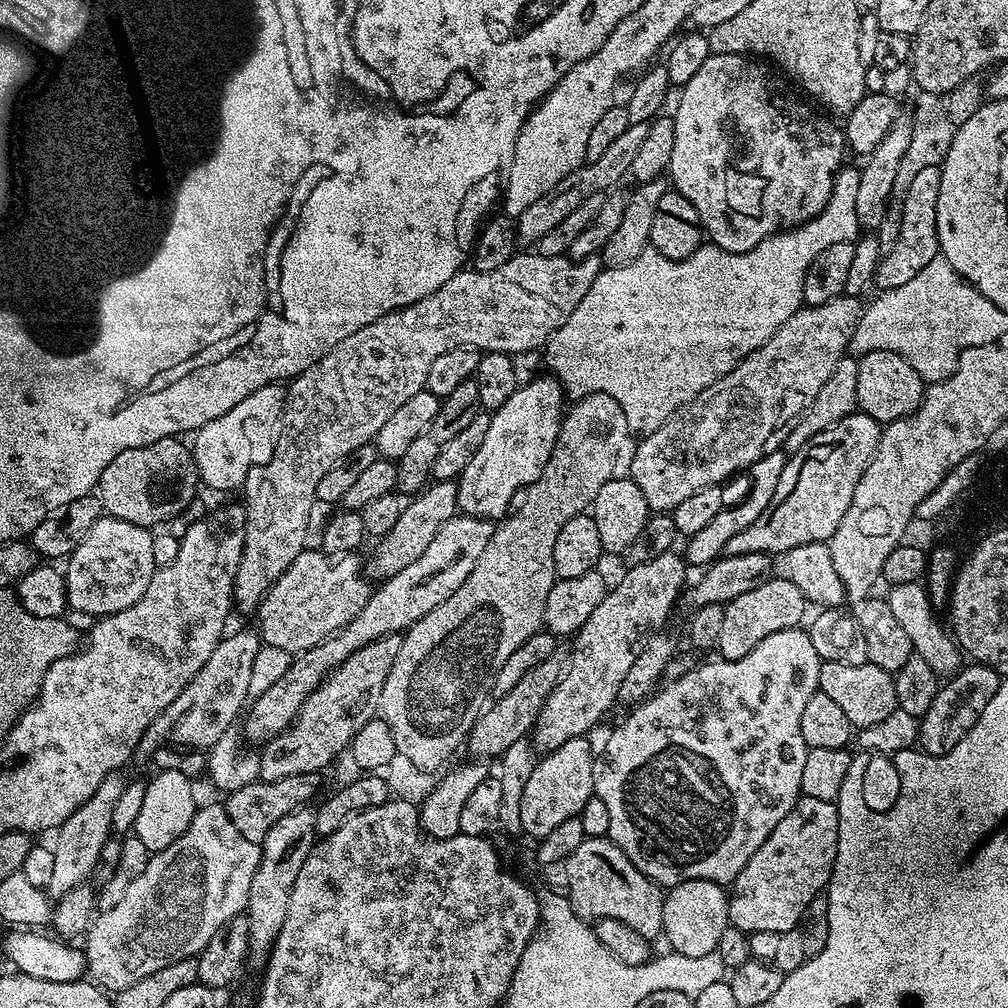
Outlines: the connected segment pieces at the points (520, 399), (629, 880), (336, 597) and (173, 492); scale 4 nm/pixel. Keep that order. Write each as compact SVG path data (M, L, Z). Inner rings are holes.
M543 375L529 384L521 383L514 394L510 394L510 398L506 398L506 402L502 402L502 406L491 413L492 421L490 430L486 430L486 439L482 441L482 446L478 446L474 458L470 458L470 466L466 466L466 470L456 480L458 509L463 515L477 516L493 522L507 517L518 494L523 493L529 484L533 484L542 474L546 462L550 462L550 454L558 442L558 434L564 421L566 393L555 376Z
M586 838L580 843L578 850L574 850L574 854L570 854L564 861L562 871L568 879L566 889L568 901L572 903L572 909L581 920L595 922L604 918L614 918L618 922L626 922L630 930L638 930L638 934L649 938L659 937L663 933L664 892L661 885L655 884L646 874L642 874L642 870L638 870L638 866L634 866L634 862L630 862L630 858L626 858L626 854L612 843L611 839Z
M305 550L298 554L282 578L278 578L260 599L260 606L254 613L255 619L260 619L258 635L261 641L278 646L278 650L299 654L342 630L342 626L366 606L374 591L373 585L368 585L369 577L358 557L356 554L335 556L323 550Z
M167 436L158 442L150 442L150 446L122 450L122 454L102 470L98 495L105 513L149 530L155 529L155 524L164 524L182 515L195 498L196 488L201 487L196 458L191 447L182 441Z

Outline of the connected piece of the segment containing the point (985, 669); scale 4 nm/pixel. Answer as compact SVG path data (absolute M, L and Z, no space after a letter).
M972 662L969 665L969 668L968 665L961 667L956 675L947 677L939 685L934 702L931 703L924 716L919 717L918 748L923 755L941 756L954 750L954 746L958 746L958 742L962 742L962 738L966 738L966 734L970 734L974 722L978 722L978 718L982 718L982 710L986 710L990 698L994 698L994 694L998 694L1002 679L1000 675L985 664Z

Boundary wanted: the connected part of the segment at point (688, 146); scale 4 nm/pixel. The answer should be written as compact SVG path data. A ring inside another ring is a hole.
M712 53L694 78L679 89L680 101L672 116L674 154L670 154L667 170L671 187L698 210L707 239L727 252L754 250L767 236L817 216L826 206L836 185L836 174L845 163L843 131L837 125L835 128L827 115L819 116L811 103L803 104L767 66L744 54Z

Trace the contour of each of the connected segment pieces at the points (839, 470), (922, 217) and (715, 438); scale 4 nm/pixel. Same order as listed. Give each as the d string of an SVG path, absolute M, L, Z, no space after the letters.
M862 411L851 412L842 422L834 422L826 430L814 434L799 448L788 456L786 466L782 470L782 478L778 478L778 490L774 490L774 498L770 498L770 506L758 514L758 522L746 526L742 534L734 534L730 542L726 542L725 556L734 554L787 554L795 547L806 543L822 543L831 540L834 530L838 530L838 522L842 522L846 510L850 510L850 498L854 498L854 486L858 486L858 478L866 470L876 454L880 441L882 425Z
M929 166L912 179L910 190L902 202L902 224L894 250L881 256L877 266L874 284L877 289L889 292L898 286L906 286L914 274L926 270L935 256L940 255L938 242L938 190L942 190L942 174L939 167Z
M842 295L835 296L830 302L801 307L800 311L792 315L768 341L762 346L758 346L758 350L754 350L744 360L740 360L738 366L734 366L734 370L730 370L722 379L706 386L706 390L702 390L702 394L698 394L690 403L681 406L658 430L647 433L641 439L644 441L637 446L636 453L632 456L630 479L638 486L638 490L642 490L642 494L646 494L649 509L656 514L670 514L685 498L690 498L690 494L694 494L706 486L723 485L727 476L732 476L735 472L742 471L743 468L744 471L751 469L752 464L766 458L766 454L781 451L784 448L784 439L788 436L788 429L792 427L795 421L800 419L802 413L810 406L810 402L814 402L814 394L818 394L818 390L822 390L822 382L826 382L826 378L830 378L830 370L834 370L836 363L847 353L848 343L854 334L854 326L858 326L860 321L862 304L859 303L861 301L857 297Z

